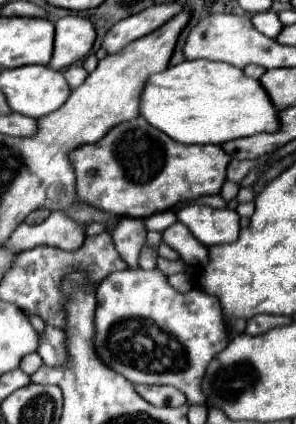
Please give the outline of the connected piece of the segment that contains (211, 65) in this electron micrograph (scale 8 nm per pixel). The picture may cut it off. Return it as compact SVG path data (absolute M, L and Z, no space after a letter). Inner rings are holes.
M184 60L148 78L140 114L180 144L224 144L228 140L278 130L278 108L262 84L226 62Z

